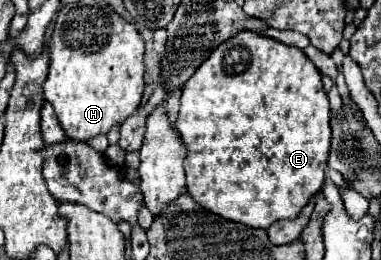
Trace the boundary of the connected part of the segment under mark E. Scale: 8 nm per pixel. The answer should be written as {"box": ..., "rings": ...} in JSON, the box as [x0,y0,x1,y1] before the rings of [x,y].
{"box":[176,31,332,229],"rings":[[[252,31],[238,33],[230,41],[224,41],[222,45],[218,45],[218,49],[196,69],[194,77],[190,77],[186,81],[186,85],[182,87],[180,113],[178,113],[176,127],[178,127],[182,139],[184,139],[186,147],[188,147],[188,155],[186,155],[186,161],[184,161],[188,193],[204,209],[208,209],[208,211],[212,211],[212,213],[216,213],[216,215],[220,215],[224,219],[238,221],[238,223],[244,223],[244,225],[250,225],[250,227],[268,229],[274,221],[294,219],[302,211],[302,207],[310,201],[310,197],[322,189],[324,169],[328,165],[328,153],[330,153],[330,141],[332,141],[330,103],[328,103],[328,97],[324,93],[324,87],[322,87],[322,73],[304,55],[304,51],[296,49],[294,45],[284,45],[284,43],[272,39],[272,37],[266,37],[266,35],[260,35],[260,33],[252,33]]]}

